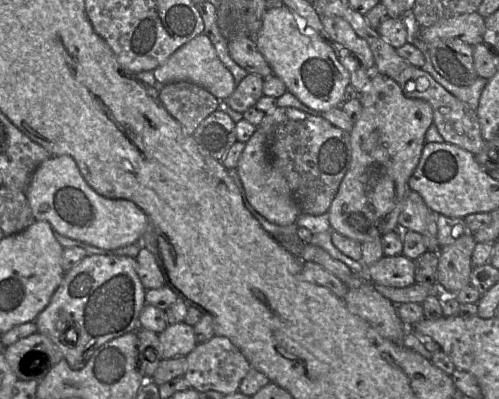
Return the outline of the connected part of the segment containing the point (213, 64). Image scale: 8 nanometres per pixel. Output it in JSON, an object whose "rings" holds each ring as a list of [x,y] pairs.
{"rings":[[[200,34],[176,50],[163,64],[153,70],[156,85],[174,81],[193,82],[214,95],[219,100],[227,99],[235,90],[234,77],[219,59],[210,39]]]}

